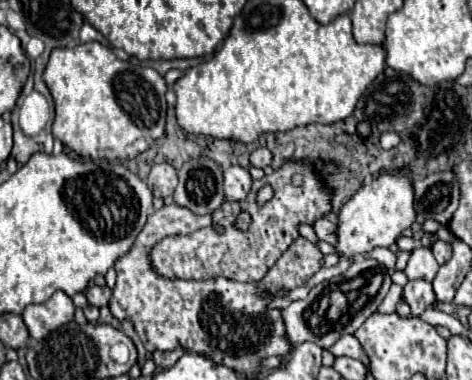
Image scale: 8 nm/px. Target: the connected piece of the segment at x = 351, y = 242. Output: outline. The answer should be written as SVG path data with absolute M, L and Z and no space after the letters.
M408 168L398 172L384 172L372 182L364 184L340 210L338 242L336 250L340 256L358 256L374 250L376 246L392 246L402 230L410 228L416 220L414 210L414 188Z

